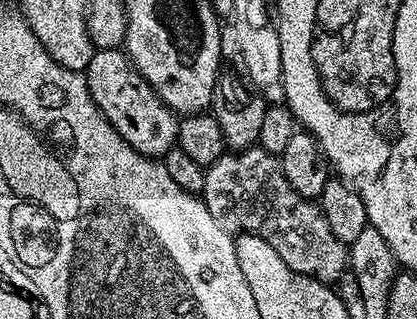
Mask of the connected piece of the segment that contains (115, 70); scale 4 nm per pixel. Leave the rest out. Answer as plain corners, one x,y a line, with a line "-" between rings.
122,48
96,49
93,59
89,59
89,67
85,71
85,76
93,103
99,108
103,118
125,139
125,143
133,147
133,151
146,157
162,159
166,157
167,152
176,148
179,140
180,118
172,113
170,107
151,90
149,83
135,70
133,63

